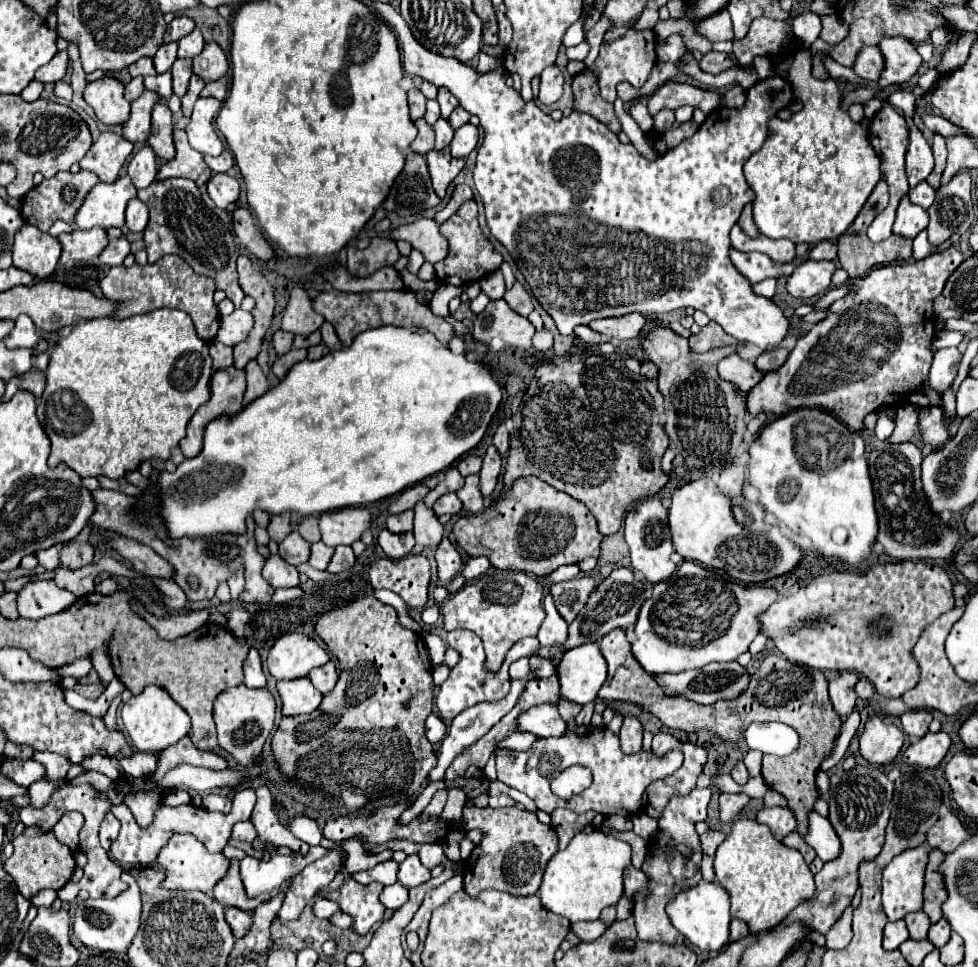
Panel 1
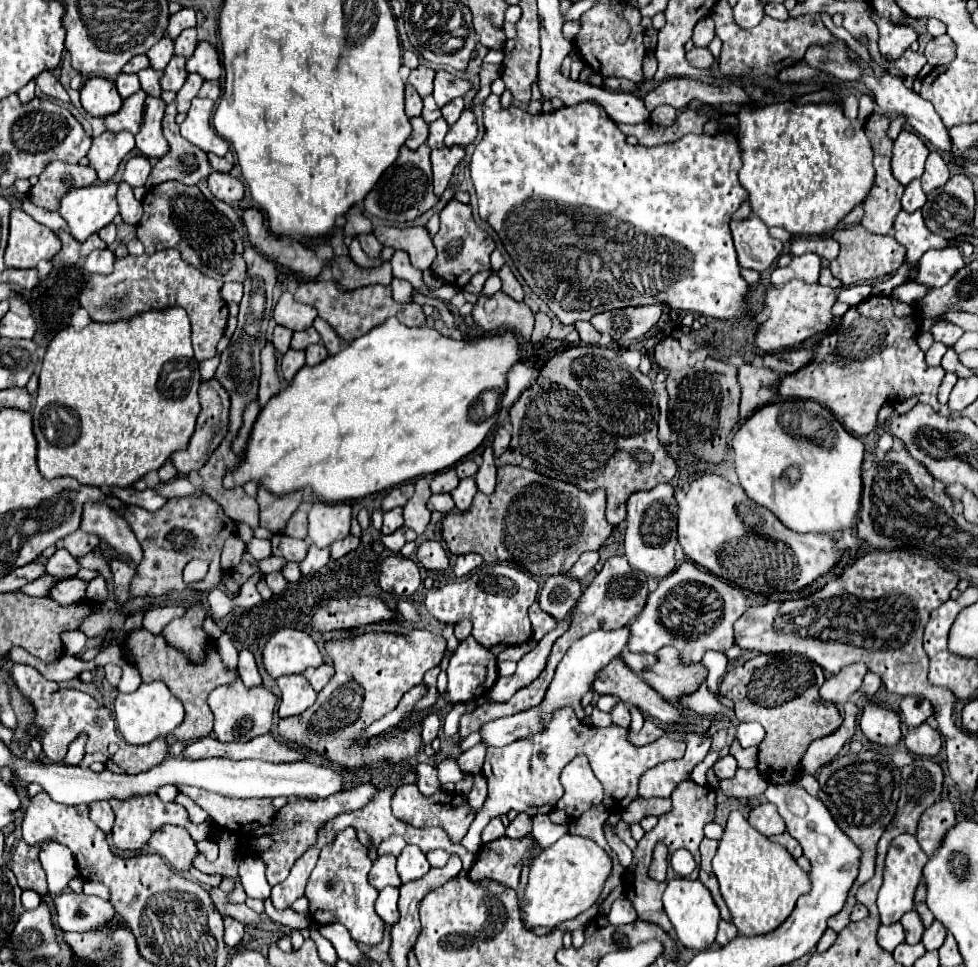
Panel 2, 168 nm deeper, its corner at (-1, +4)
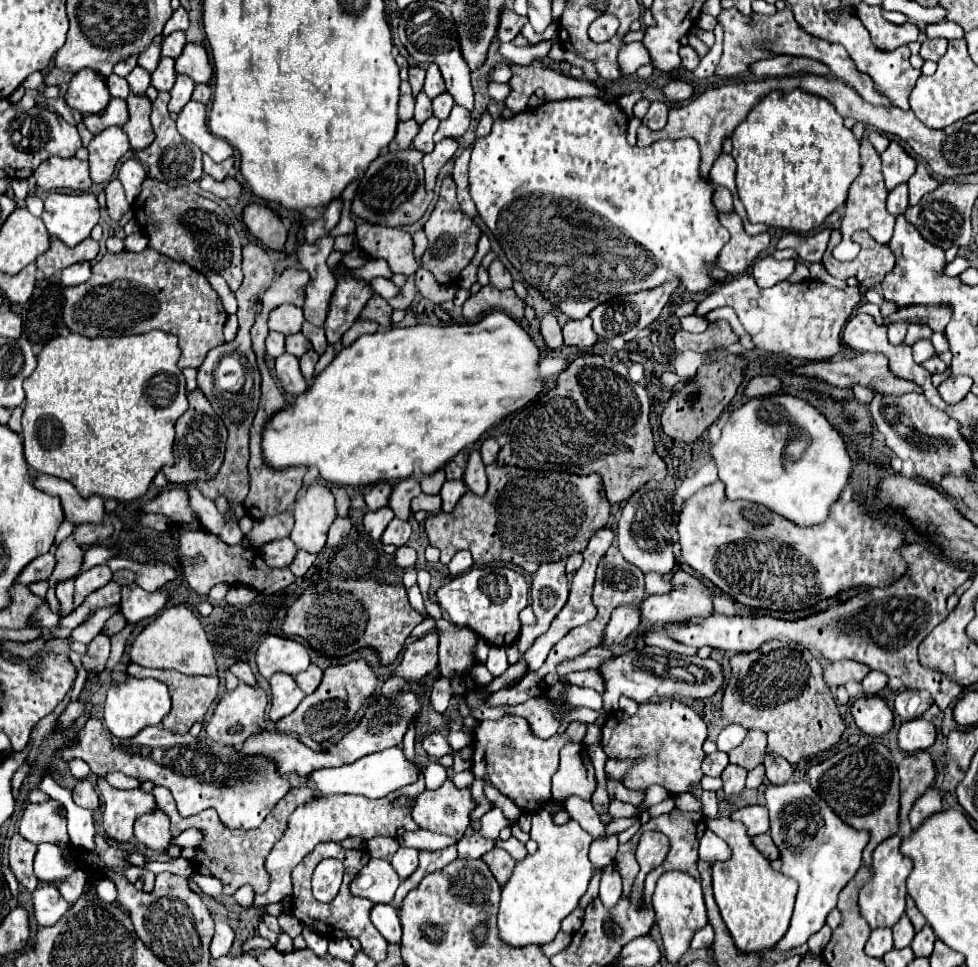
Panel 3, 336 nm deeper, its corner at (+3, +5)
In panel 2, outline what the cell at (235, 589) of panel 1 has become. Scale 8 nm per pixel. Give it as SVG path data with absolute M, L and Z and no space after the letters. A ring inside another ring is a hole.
M230 538L230 542L226 542L226 548L222 548L222 566L226 570L232 570L240 564L244 554L244 542L240 538Z

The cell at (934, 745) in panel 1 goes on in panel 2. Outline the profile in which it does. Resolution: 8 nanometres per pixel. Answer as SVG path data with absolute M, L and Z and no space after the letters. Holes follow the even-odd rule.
M924 722L922 726L918 726L906 734L904 744L916 756L936 756L942 746L942 738L940 738L938 730L934 730L932 726L928 726Z

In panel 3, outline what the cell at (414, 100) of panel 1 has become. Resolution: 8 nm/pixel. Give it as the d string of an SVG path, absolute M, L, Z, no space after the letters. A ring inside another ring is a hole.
M402 81L400 85L400 107L398 107L398 117L404 119L412 119L414 115L414 97L412 97L412 89L408 81Z

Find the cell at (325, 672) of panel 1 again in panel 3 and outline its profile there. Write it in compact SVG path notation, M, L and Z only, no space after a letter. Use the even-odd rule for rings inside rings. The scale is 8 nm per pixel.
M312 663L306 671L298 673L294 679L296 679L296 683L300 685L300 689L302 689L306 695L310 695L310 693L314 693L314 691L318 689L318 685L320 685L320 681L322 681L322 669Z

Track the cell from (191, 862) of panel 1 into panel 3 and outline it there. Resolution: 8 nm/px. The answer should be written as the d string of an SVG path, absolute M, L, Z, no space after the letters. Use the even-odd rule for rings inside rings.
M158 809L158 813L154 815L138 817L138 821L134 823L134 835L156 853L166 853L174 841L170 833L170 821L166 813L162 813L162 809Z

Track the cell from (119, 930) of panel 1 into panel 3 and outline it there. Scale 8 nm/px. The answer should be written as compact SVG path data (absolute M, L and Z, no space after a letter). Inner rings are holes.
M40 885L34 893L34 917L38 925L48 927L58 923L66 911L72 907L58 891L56 885Z

